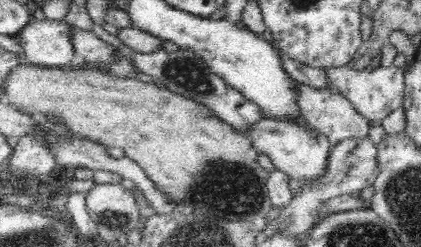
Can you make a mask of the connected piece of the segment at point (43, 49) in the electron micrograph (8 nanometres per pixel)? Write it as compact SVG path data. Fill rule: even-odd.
M32 19L19 31L20 51L26 63L48 69L64 68L73 61L74 50L66 36L70 25L64 22Z

